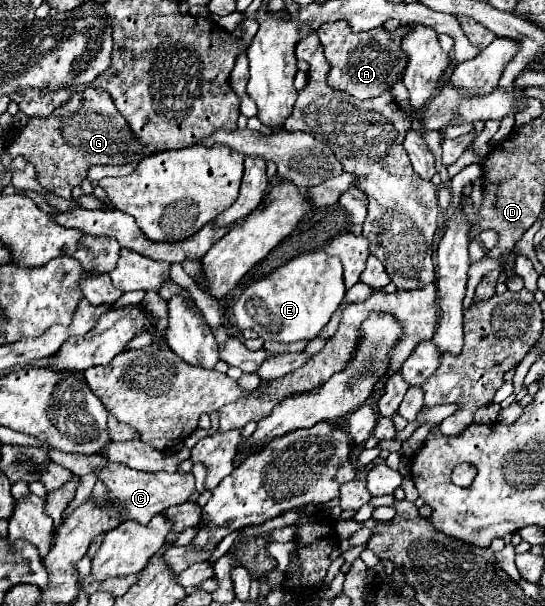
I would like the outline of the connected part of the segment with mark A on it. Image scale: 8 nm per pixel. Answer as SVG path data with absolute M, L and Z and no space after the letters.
M337 20L321 26L317 34L325 48L325 58L331 64L327 74L327 84L331 88L347 92L359 100L367 100L391 90L393 84L403 78L407 68L407 54L401 50L401 40L405 34L409 34L407 26L399 26L393 32L381 26L367 32L353 32L345 20Z

